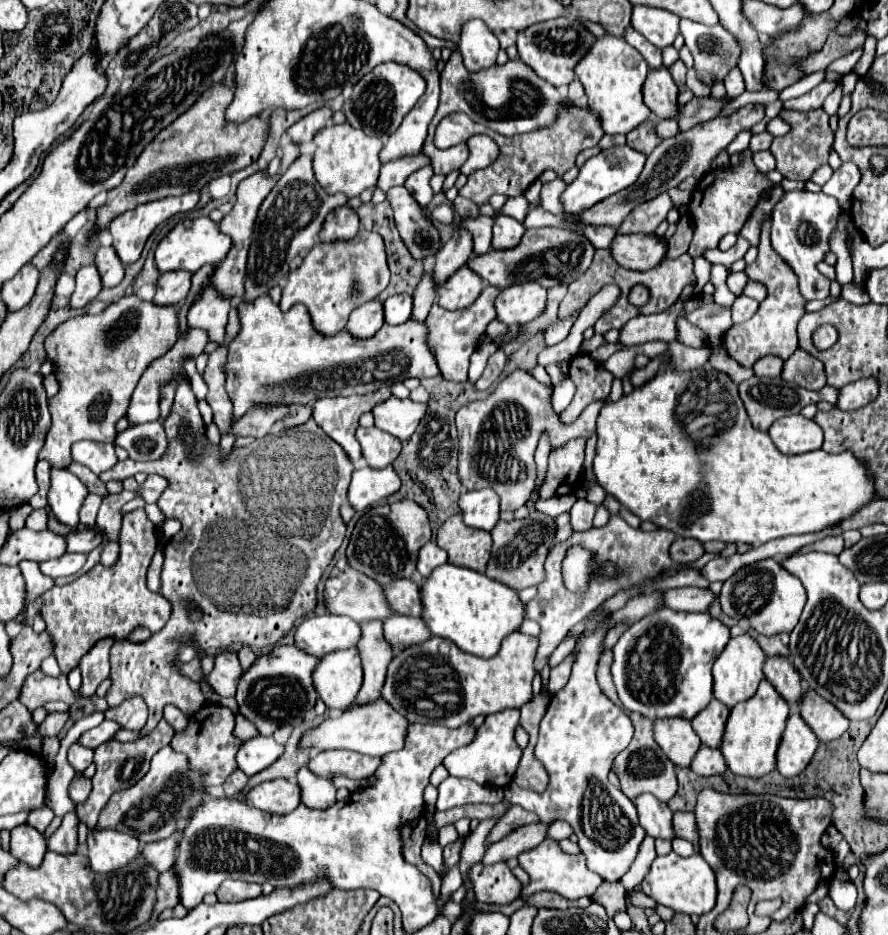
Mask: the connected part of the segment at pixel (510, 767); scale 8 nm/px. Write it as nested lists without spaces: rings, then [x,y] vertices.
[[[504,709],[494,715],[488,715],[484,725],[478,729],[476,739],[468,747],[460,747],[452,751],[444,759],[444,767],[454,777],[468,777],[476,781],[478,785],[506,785],[510,781],[508,775],[514,775],[522,757],[522,749],[514,741],[514,729],[520,723],[520,711],[518,709]]]

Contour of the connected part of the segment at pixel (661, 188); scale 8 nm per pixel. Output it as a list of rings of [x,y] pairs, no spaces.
[[[746,105],[746,107],[742,107],[740,111],[736,111],[736,113],[730,115],[730,117],[724,117],[724,119],[722,119],[722,117],[716,117],[716,119],[710,119],[708,123],[700,123],[700,125],[692,127],[692,131],[678,133],[678,135],[674,135],[674,137],[670,137],[670,139],[664,139],[664,141],[646,157],[644,171],[640,173],[640,179],[638,179],[632,187],[620,191],[620,195],[612,195],[612,197],[608,197],[608,199],[604,199],[604,203],[598,203],[596,207],[592,207],[592,211],[584,211],[584,215],[580,215],[580,221],[592,223],[592,225],[618,227],[618,225],[624,221],[624,217],[626,217],[634,207],[642,205],[644,201],[650,201],[650,199],[658,197],[660,193],[678,187],[680,181],[684,181],[684,179],[690,177],[690,175],[696,177],[696,179],[704,177],[704,175],[708,173],[708,169],[710,169],[712,159],[714,159],[722,149],[726,149],[740,131],[756,125],[762,117],[764,117],[764,105]]]

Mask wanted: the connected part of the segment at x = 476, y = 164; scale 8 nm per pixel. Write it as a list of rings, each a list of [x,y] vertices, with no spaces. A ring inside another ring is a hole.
[[[472,135],[466,141],[466,145],[468,145],[470,155],[468,155],[468,161],[460,167],[464,175],[470,175],[476,169],[484,169],[492,165],[498,155],[498,145],[488,135]]]

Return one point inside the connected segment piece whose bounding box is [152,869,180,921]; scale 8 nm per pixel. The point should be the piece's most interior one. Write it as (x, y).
(169, 891)

